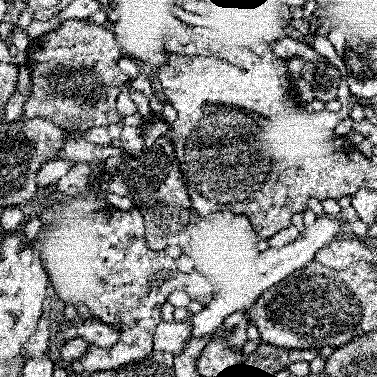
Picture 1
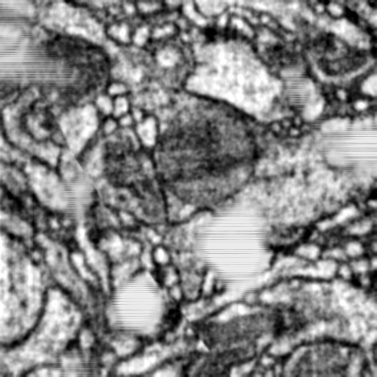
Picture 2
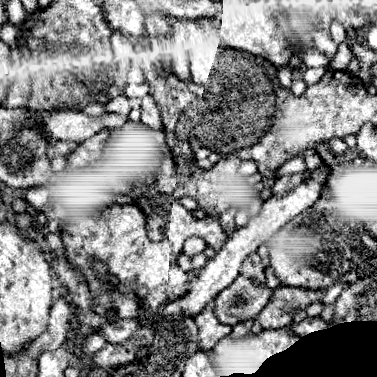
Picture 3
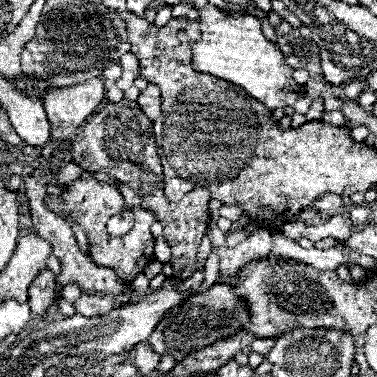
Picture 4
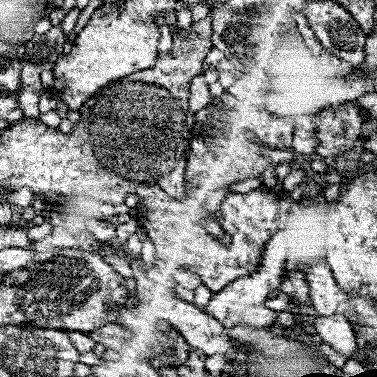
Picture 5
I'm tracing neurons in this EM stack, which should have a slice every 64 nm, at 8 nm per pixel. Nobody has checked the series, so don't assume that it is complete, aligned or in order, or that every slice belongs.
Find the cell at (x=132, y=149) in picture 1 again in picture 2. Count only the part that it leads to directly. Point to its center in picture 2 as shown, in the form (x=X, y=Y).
(x=147, y=131)

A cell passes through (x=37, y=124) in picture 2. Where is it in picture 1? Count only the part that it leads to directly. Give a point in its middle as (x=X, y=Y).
(x=75, y=71)

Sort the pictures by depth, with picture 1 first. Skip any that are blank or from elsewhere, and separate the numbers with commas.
1, 3, 5, 4, 2

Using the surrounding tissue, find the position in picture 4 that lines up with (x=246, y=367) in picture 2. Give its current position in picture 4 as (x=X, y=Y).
(x=231, y=349)

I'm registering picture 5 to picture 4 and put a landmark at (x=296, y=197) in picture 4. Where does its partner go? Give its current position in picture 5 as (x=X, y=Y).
(x=51, y=195)

